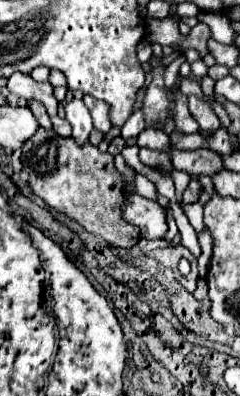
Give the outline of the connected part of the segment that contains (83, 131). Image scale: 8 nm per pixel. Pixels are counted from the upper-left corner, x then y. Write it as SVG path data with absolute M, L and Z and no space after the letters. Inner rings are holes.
M81 99L65 101L65 111L67 111L69 123L73 125L73 137L81 143L88 142L93 123L91 123L91 115L89 115L89 109L85 107L85 103Z

